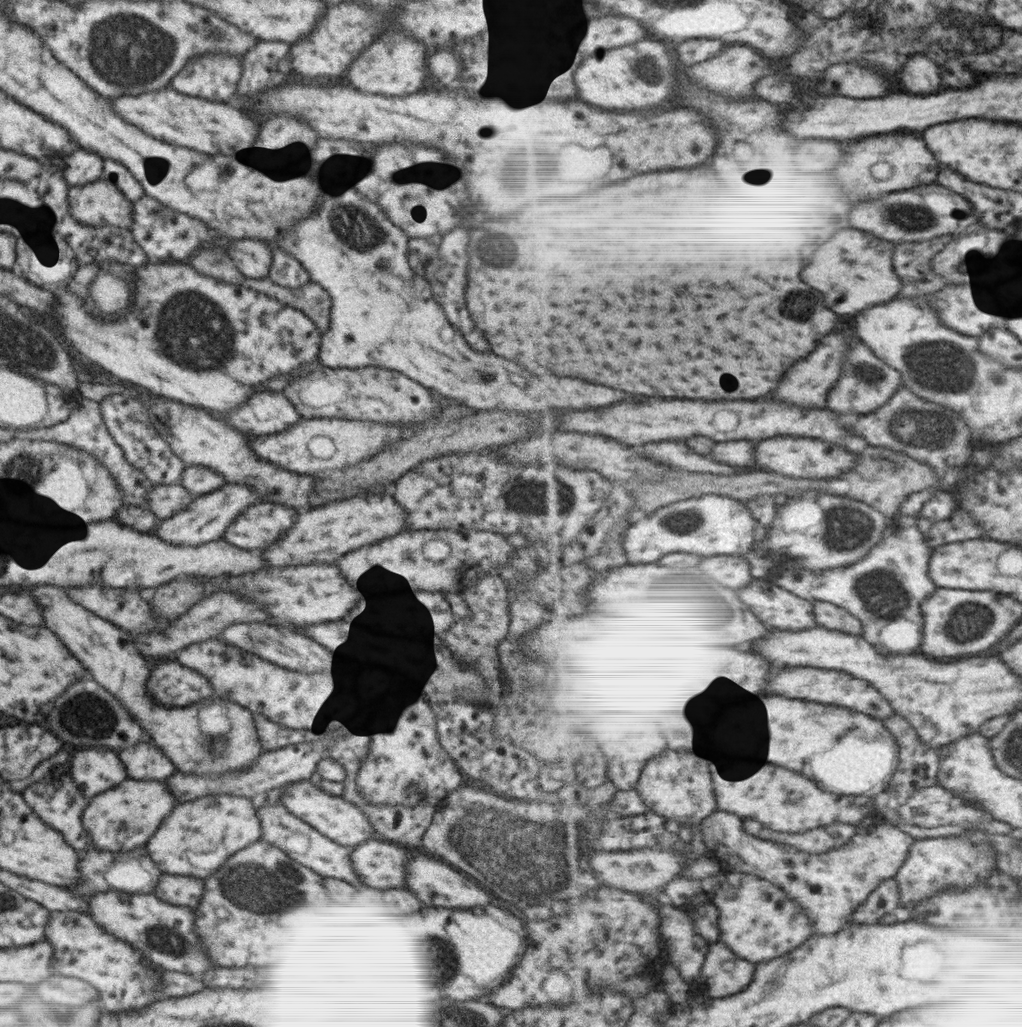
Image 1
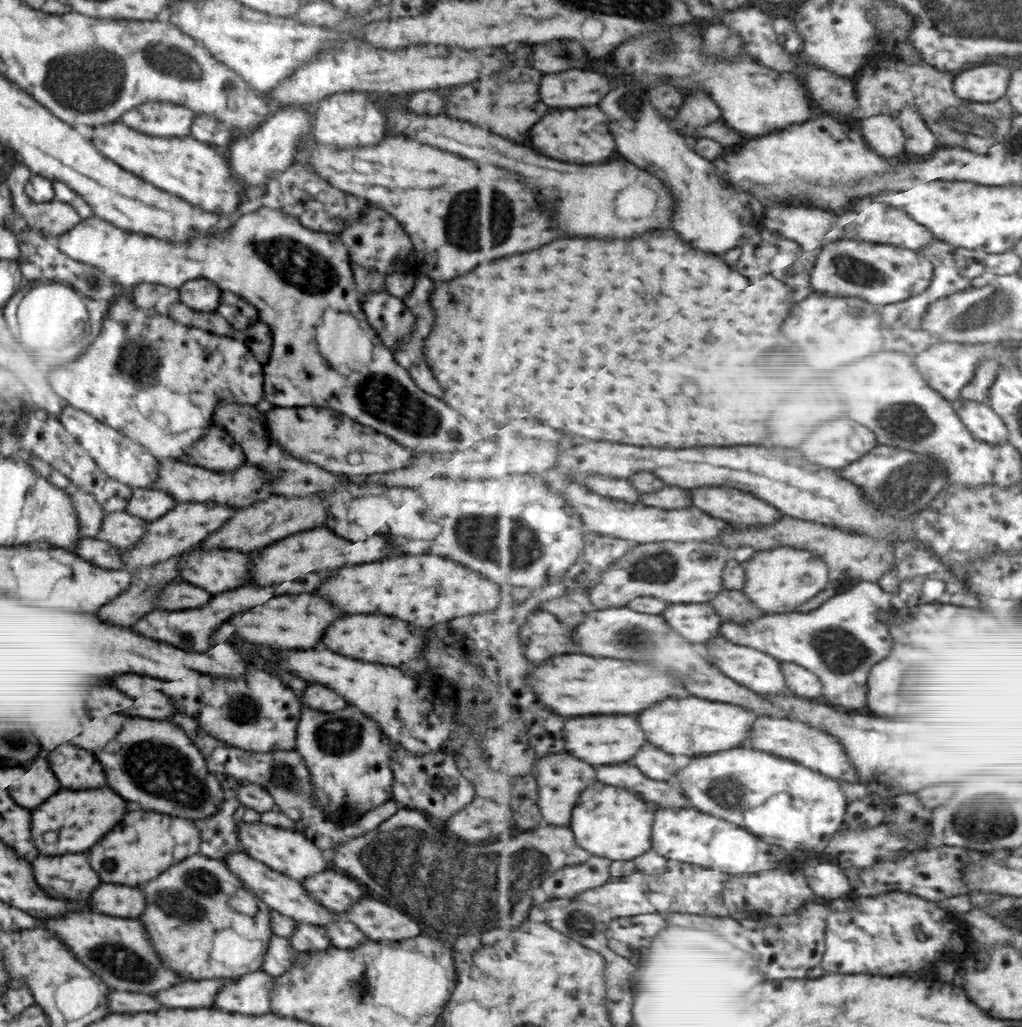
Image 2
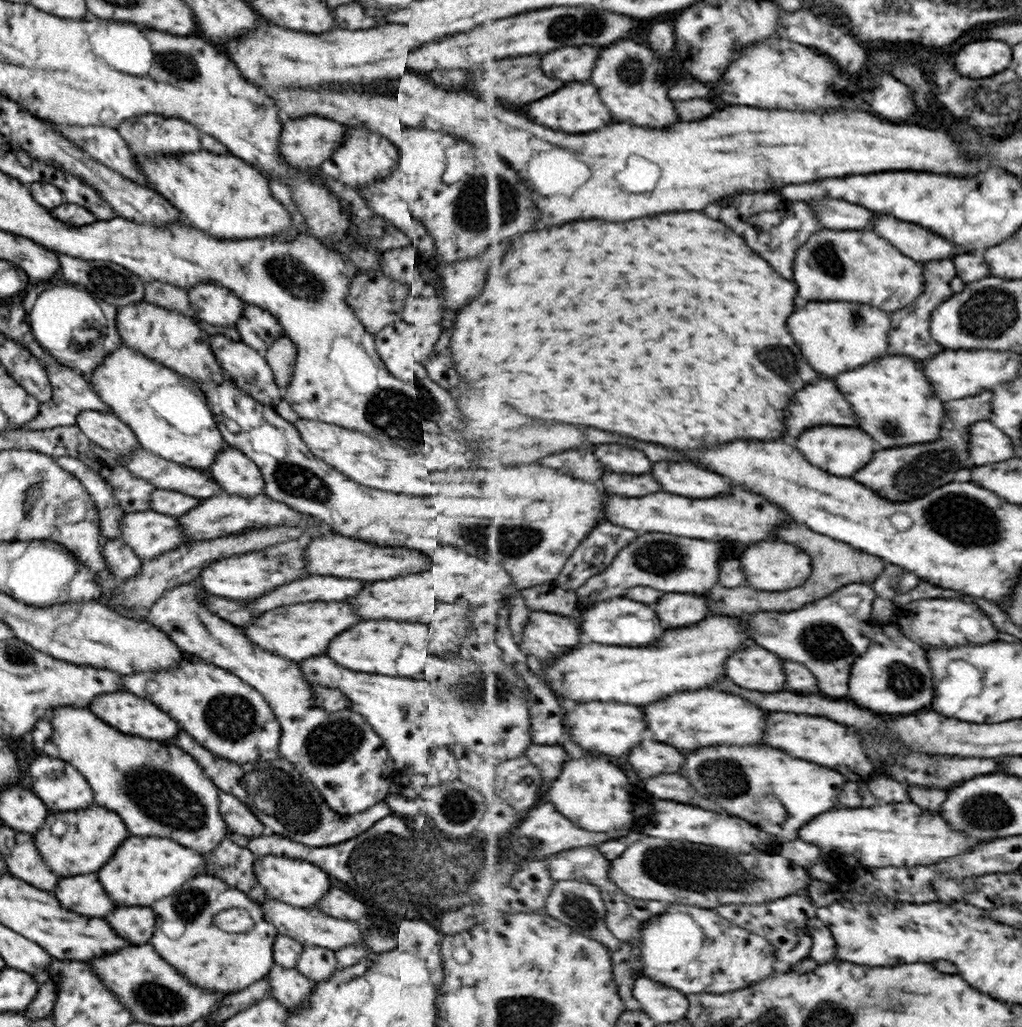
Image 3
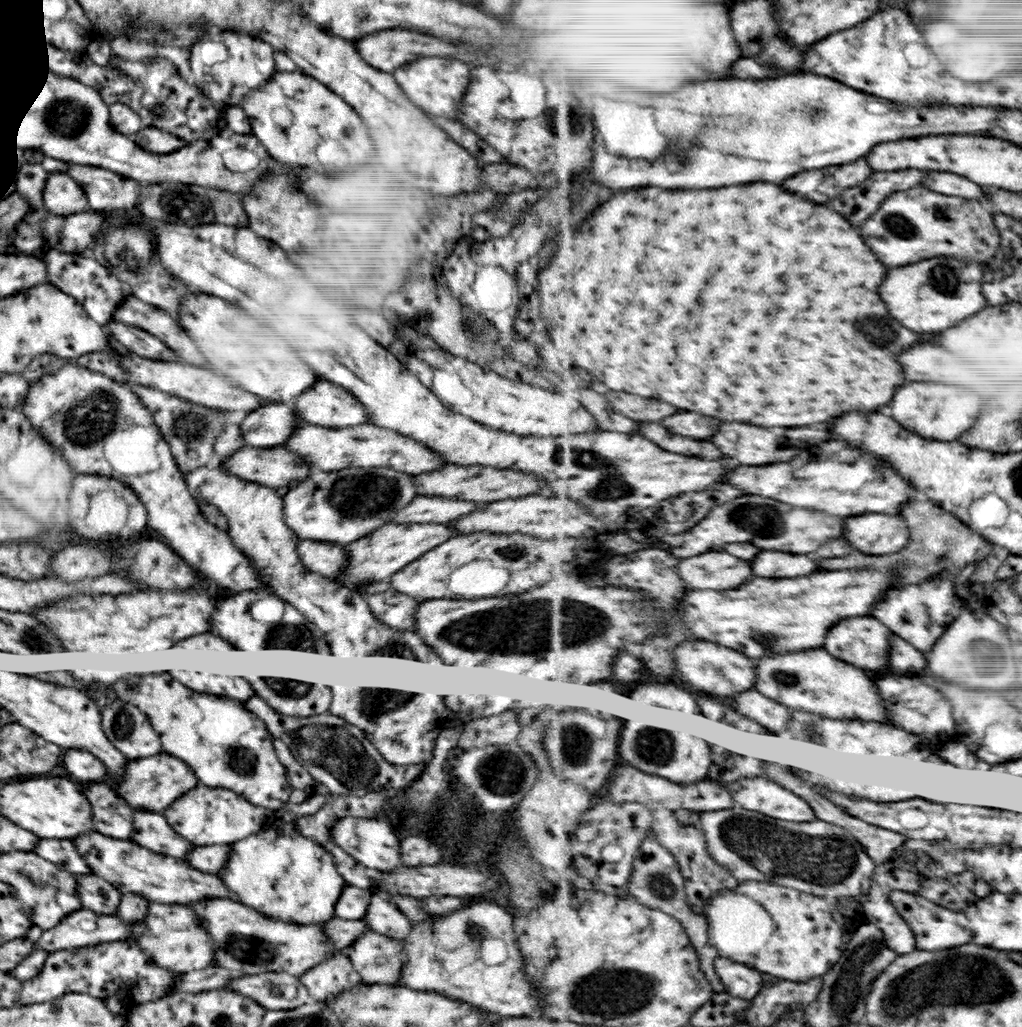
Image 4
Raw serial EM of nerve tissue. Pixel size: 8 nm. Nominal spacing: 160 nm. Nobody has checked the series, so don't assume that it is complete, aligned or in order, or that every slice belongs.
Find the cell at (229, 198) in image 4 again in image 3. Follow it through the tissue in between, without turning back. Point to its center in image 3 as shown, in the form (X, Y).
(165, 295)

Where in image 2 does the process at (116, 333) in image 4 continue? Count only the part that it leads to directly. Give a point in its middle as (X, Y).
(118, 457)

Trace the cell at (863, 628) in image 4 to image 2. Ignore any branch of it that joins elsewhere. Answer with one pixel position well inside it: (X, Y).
(754, 670)

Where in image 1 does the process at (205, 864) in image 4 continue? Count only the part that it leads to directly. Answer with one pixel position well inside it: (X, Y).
(186, 892)

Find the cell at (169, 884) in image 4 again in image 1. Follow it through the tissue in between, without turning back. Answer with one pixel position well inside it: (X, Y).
(22, 844)

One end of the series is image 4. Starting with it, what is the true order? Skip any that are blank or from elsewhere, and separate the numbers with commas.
4, 3, 2, 1

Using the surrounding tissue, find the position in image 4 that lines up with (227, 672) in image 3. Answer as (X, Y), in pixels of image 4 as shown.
(286, 610)

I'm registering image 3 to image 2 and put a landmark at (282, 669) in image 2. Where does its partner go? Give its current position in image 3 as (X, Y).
(268, 681)

